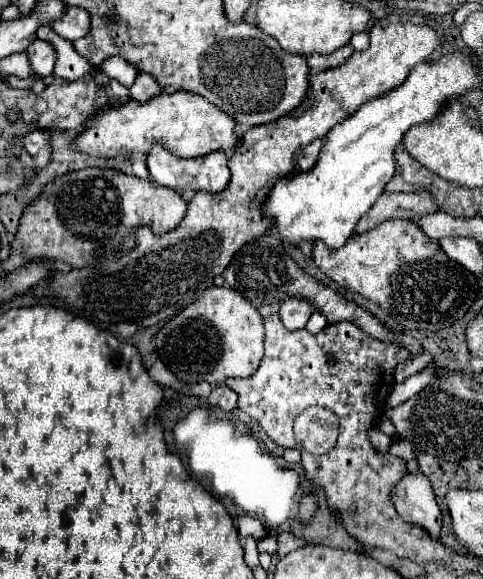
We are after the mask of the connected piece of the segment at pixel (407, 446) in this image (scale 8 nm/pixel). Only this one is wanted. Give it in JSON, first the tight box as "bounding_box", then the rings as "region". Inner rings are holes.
{"bounding_box":[389,437,415,461],"region":[[[395,437],[389,453],[403,461],[411,461],[411,459],[415,459],[415,445],[413,445],[413,441],[405,441],[405,437]]]}

